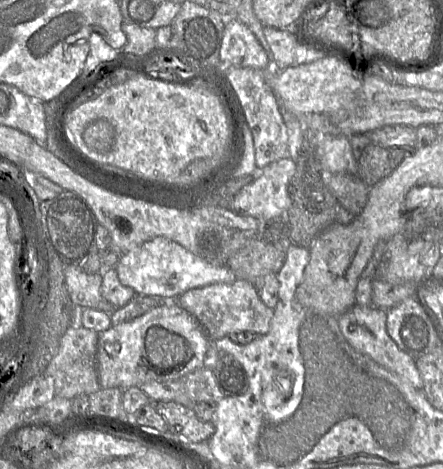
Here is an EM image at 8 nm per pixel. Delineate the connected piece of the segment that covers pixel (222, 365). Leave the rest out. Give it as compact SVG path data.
M217 351L213 374L225 396L237 397L248 389L248 379L243 367L227 352Z

